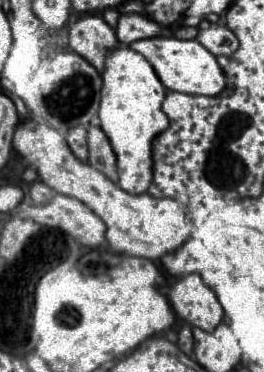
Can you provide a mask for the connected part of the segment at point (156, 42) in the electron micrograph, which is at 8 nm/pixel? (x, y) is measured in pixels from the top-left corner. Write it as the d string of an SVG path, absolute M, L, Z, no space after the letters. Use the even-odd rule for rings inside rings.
M153 37L153 39L135 41L129 47L135 49L137 53L141 53L153 65L153 69L159 75L161 83L169 91L217 97L227 87L225 73L219 67L215 55L211 51L207 51L199 41L195 40L197 40L197 37L193 41L183 41L183 39L175 39L175 37Z

